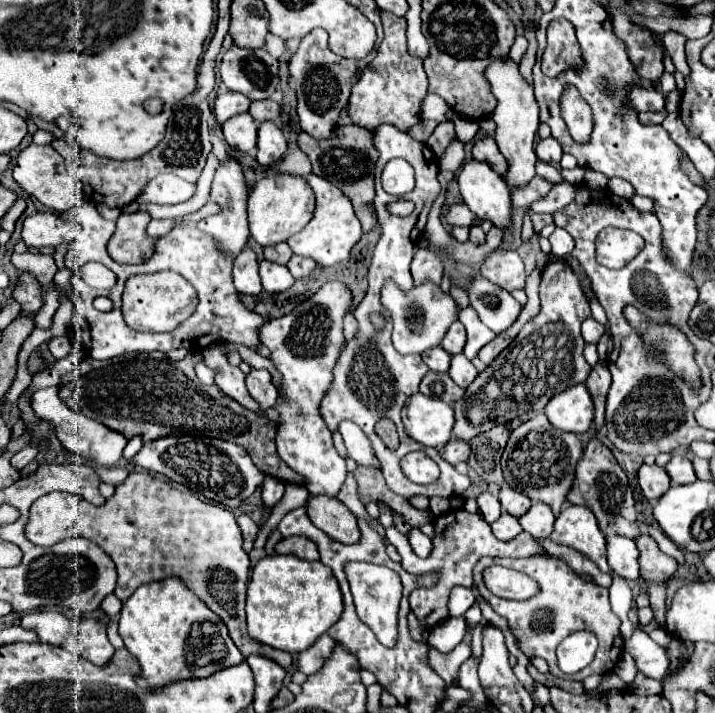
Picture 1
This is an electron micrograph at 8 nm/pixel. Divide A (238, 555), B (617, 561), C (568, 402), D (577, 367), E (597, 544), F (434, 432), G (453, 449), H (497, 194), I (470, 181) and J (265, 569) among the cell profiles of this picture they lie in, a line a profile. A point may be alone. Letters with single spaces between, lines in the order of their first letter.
A
B
C
D
E
F
G
H I
J

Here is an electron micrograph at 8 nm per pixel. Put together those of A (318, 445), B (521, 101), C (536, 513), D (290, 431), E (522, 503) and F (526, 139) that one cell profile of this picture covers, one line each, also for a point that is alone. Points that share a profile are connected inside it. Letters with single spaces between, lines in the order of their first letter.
A D
B F
C
E

